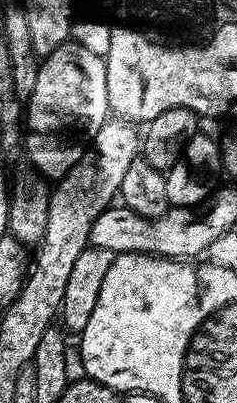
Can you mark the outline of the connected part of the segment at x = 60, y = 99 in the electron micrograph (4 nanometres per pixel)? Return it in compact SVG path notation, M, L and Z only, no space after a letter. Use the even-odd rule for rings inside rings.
M61 43L41 60L36 89L28 100L29 162L47 177L65 175L87 150L109 115L105 58L92 53L92 49L84 49L79 43Z

